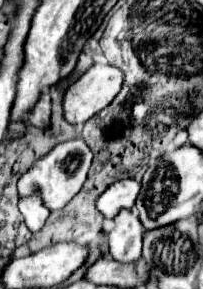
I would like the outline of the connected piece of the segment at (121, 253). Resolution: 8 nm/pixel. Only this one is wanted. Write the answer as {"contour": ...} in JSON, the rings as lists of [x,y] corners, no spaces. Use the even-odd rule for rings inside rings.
{"contour":[[[123,209],[113,219],[113,229],[109,231],[109,257],[121,263],[131,263],[141,257],[143,225],[135,211]]]}

